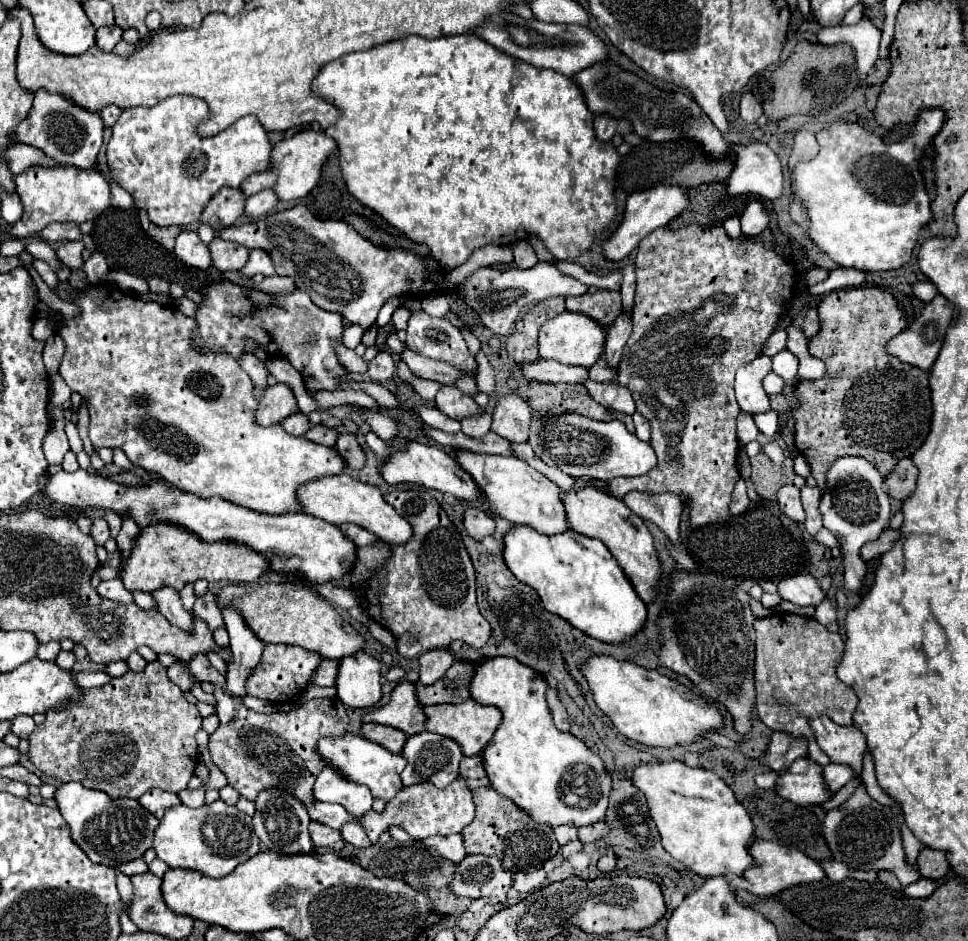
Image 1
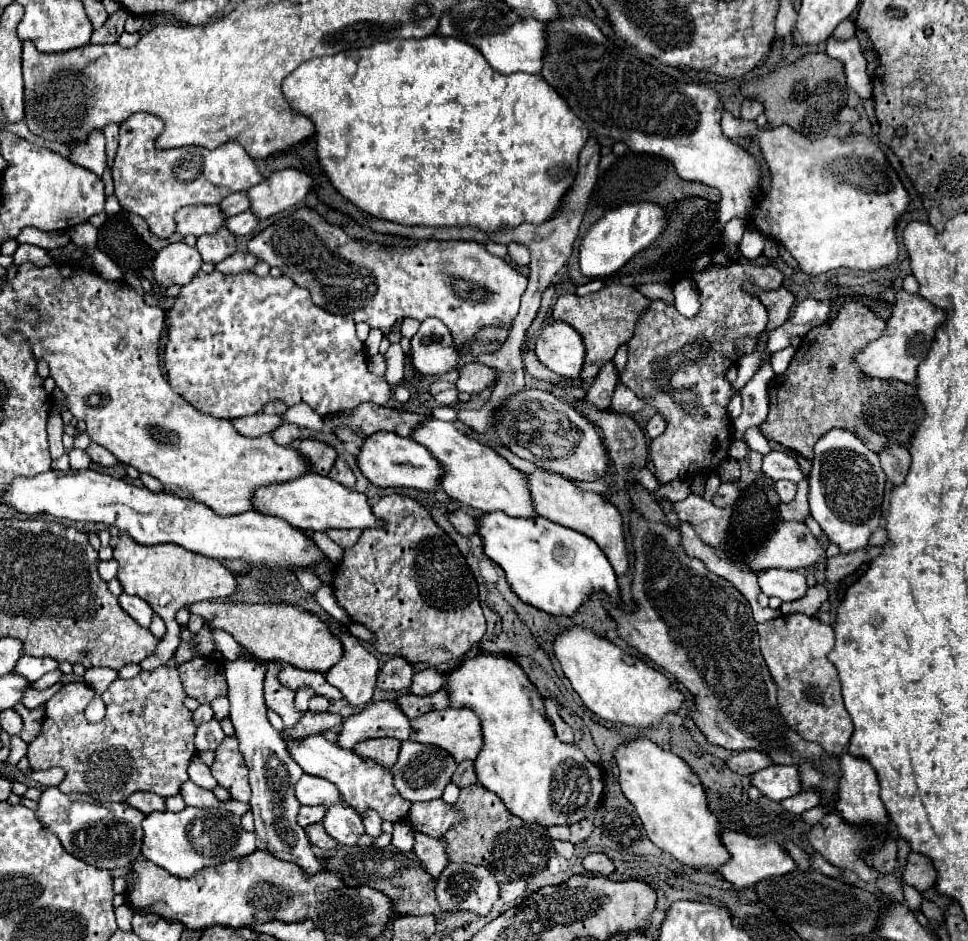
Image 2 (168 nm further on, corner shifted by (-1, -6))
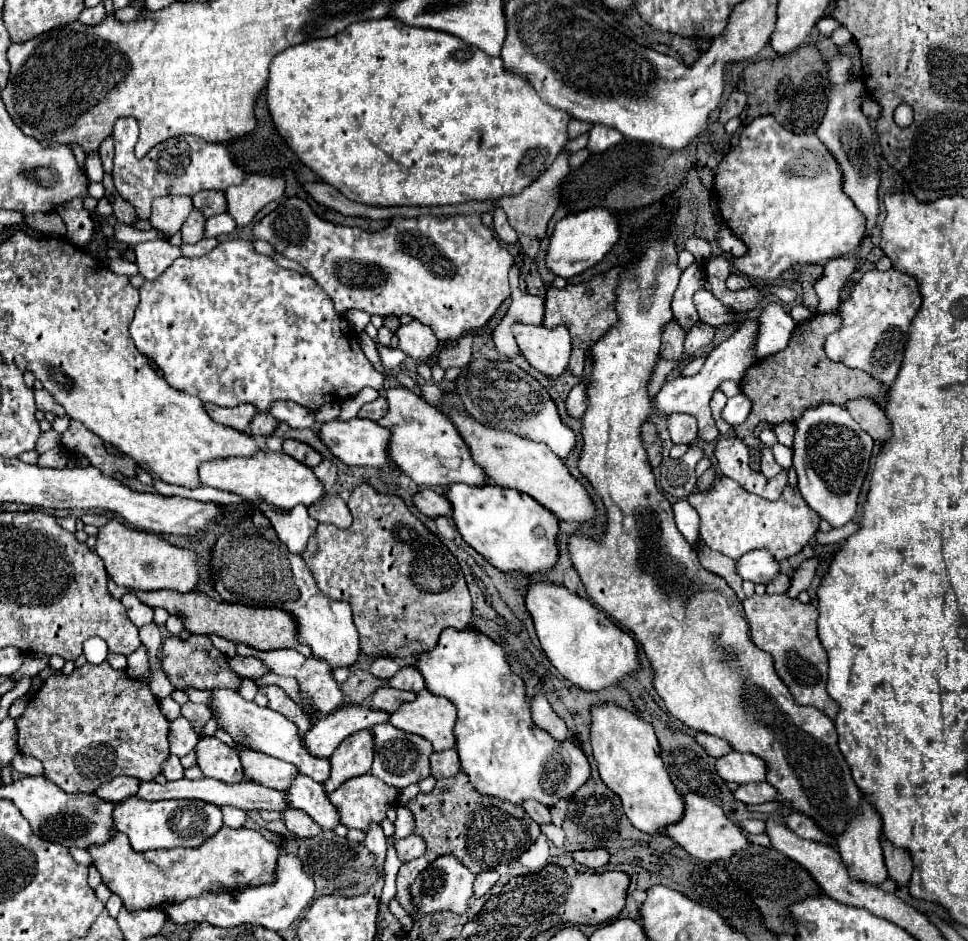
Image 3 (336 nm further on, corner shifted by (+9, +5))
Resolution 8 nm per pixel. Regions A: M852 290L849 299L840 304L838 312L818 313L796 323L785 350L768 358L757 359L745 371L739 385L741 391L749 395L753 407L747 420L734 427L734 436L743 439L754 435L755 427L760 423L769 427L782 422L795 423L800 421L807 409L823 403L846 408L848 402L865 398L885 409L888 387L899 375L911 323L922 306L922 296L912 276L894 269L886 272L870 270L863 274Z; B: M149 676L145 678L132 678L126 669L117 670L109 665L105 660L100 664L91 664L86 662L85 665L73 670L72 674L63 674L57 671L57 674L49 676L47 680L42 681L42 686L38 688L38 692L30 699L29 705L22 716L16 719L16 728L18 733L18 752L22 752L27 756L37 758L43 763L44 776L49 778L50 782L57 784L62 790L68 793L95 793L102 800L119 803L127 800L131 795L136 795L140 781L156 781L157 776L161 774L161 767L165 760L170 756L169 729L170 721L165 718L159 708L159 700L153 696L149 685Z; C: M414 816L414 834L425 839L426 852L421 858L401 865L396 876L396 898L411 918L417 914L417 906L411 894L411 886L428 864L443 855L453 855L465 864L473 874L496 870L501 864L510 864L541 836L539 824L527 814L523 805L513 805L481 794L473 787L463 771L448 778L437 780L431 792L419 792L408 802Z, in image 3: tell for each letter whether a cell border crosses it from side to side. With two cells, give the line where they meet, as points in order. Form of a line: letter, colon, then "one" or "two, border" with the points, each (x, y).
A: two, border (838, 312), (841, 325), (824, 340), (824, 352), (834, 361), (863, 369), (888, 386)
B: two, border (140, 780), (129, 775), (117, 775), (93, 792)
C: one

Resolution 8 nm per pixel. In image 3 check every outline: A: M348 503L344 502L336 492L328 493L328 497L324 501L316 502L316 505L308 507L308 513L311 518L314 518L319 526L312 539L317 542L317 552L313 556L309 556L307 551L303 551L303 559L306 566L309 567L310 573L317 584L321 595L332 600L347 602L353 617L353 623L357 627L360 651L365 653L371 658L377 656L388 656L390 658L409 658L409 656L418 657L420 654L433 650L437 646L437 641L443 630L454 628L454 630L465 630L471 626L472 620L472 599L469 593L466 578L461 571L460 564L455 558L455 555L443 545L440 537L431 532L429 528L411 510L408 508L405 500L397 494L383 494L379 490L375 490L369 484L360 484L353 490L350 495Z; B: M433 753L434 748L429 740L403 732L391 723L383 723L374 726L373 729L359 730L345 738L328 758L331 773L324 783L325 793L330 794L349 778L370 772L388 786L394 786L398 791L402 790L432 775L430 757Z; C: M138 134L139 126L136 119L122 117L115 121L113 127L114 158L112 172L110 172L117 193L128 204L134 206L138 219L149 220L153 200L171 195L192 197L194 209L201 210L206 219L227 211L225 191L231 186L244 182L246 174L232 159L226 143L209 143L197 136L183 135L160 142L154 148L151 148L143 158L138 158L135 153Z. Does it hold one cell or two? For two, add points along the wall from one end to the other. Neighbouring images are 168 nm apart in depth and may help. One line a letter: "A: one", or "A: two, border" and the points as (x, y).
A: two, border (348, 503), (351, 515), (348, 527), (341, 529), (332, 524), (319, 524)
B: two, border (372, 729), (373, 758), (370, 766), (371, 771)
C: two, border (224, 191), (219, 189), (202, 189), (192, 197)

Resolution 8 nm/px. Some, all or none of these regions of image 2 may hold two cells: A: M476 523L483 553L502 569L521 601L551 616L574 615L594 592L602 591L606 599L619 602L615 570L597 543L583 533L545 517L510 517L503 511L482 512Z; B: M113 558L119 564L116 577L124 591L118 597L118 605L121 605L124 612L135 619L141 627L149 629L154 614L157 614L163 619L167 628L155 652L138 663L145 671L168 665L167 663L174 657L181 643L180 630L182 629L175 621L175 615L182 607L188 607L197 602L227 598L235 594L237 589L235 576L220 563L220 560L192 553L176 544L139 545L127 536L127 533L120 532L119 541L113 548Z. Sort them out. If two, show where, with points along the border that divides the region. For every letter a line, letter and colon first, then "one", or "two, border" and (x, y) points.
A: one
B: two, border (123, 592), (142, 598), (152, 608), (154, 613)

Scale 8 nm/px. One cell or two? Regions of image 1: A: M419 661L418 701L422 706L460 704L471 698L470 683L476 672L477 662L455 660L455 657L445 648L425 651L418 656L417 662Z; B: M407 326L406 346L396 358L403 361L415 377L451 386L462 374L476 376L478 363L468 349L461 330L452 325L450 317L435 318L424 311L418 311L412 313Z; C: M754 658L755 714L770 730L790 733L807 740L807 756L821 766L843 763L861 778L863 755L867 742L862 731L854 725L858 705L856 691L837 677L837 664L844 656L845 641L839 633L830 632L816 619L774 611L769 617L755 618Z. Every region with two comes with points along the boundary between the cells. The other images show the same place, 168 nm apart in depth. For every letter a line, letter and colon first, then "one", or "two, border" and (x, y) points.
A: two, border (455, 660), (444, 674), (432, 684), (418, 684)
B: two, border (406, 346), (420, 354), (447, 362), (460, 369), (463, 373)
C: two, border (853, 724), (839, 725), (827, 715), (818, 715), (808, 722), (818, 747), (831, 762)

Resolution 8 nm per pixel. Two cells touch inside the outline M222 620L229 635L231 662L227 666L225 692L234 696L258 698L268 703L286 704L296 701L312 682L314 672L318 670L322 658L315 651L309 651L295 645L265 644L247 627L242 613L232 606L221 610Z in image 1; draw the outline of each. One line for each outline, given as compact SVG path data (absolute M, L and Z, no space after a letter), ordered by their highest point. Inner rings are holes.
M232 606L221 610L222 620L229 635L231 662L227 666L225 692L234 696L246 696L247 675L257 667L265 643L247 627L242 613Z
M265 644L257 667L247 675L245 692L247 695L275 704L277 707L279 704L296 701L302 691L312 683L312 677L318 670L322 658L315 651L295 645Z

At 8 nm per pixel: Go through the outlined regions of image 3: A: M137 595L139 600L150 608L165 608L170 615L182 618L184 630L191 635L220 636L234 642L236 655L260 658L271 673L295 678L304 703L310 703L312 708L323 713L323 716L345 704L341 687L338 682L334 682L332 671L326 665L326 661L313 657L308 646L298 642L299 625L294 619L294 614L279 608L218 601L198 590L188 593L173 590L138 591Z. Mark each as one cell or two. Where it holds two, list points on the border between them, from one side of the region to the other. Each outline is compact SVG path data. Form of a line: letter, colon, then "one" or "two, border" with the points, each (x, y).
A: two, border (234, 642), (242, 641), (264, 650), (292, 648), (306, 656), (312, 655)

